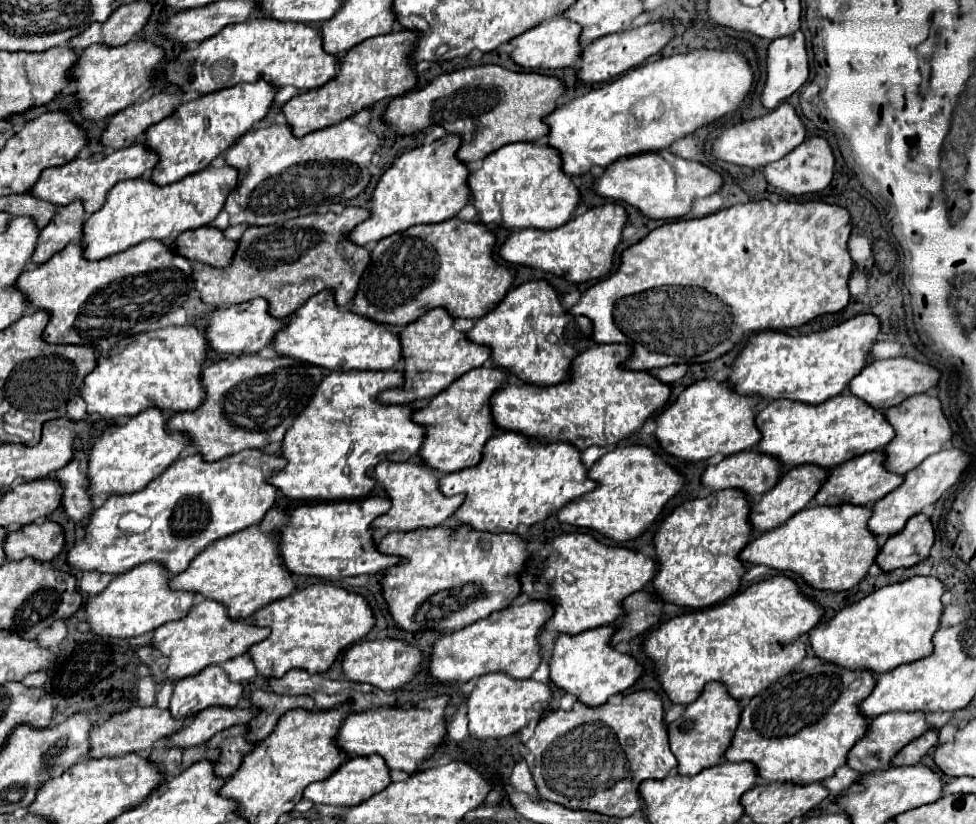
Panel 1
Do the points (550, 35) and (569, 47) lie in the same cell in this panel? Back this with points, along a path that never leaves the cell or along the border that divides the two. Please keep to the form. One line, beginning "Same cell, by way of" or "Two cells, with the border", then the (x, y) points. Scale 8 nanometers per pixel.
Same cell, by way of (560, 41)

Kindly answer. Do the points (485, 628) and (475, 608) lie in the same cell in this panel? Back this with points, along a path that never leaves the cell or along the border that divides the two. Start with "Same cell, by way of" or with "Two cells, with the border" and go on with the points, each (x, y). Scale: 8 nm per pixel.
Two cells, with the border (444, 634), (470, 626), (480, 619), (489, 617), (496, 611), (502, 611), (502, 609), (509, 605)

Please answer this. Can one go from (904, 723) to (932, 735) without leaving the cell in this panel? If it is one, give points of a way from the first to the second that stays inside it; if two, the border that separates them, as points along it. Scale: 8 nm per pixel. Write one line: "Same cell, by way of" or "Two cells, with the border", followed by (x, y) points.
Two cells, with the border (892, 765), (894, 757), (910, 741), (914, 741), (914, 739), (917, 739), (931, 728)

